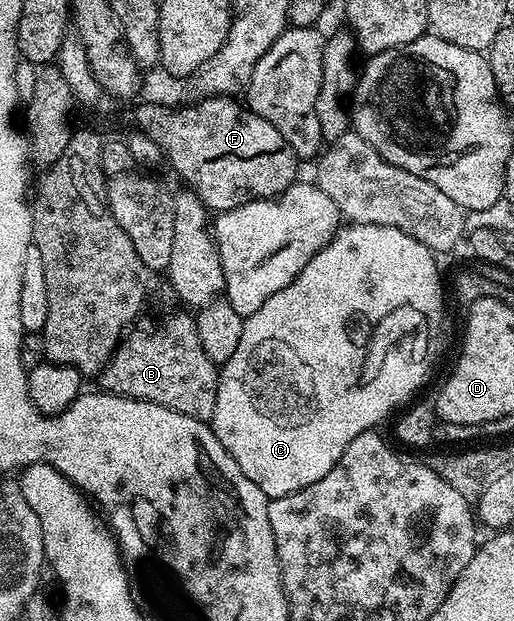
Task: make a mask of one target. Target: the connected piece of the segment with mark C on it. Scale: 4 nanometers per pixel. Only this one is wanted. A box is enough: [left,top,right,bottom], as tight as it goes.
[210,222,446,499]

